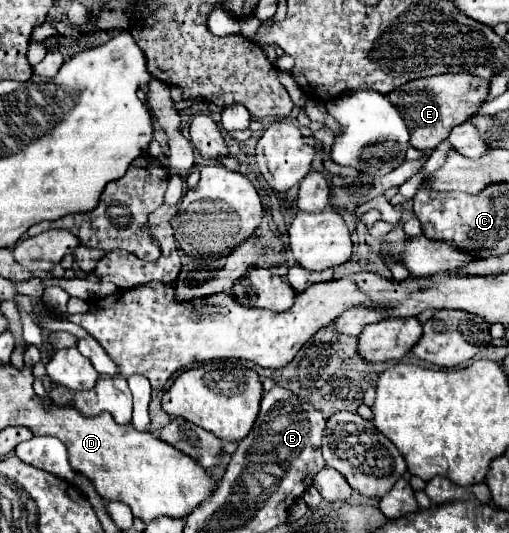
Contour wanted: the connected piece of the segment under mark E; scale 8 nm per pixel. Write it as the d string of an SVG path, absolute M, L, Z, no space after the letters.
M460 72L460 74L440 74L430 78L412 80L410 84L404 84L402 88L388 94L390 102L394 102L396 108L400 108L408 130L410 130L410 144L418 150L434 150L440 142L444 142L450 134L450 130L466 120L470 120L482 106L484 100L488 100L490 82Z

